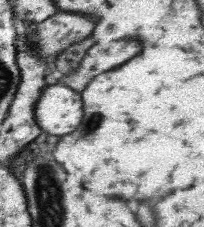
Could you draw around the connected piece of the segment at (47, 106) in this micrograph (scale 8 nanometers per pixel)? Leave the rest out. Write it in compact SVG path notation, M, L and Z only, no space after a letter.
M60 82L43 89L34 110L41 130L59 137L71 134L80 126L83 112L81 95Z

